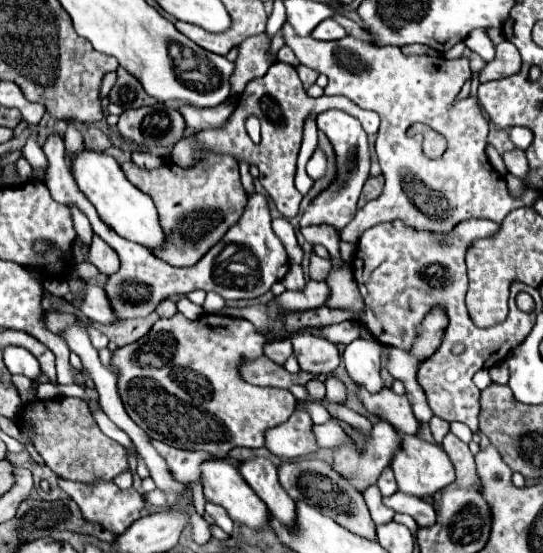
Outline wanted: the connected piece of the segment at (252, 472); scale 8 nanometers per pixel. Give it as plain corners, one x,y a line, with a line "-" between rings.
255,457
243,461
239,465
239,473
251,485
251,489
267,503
269,511
277,517
277,521
285,527
297,525
297,507
295,501
283,491
277,479
277,467
263,457

